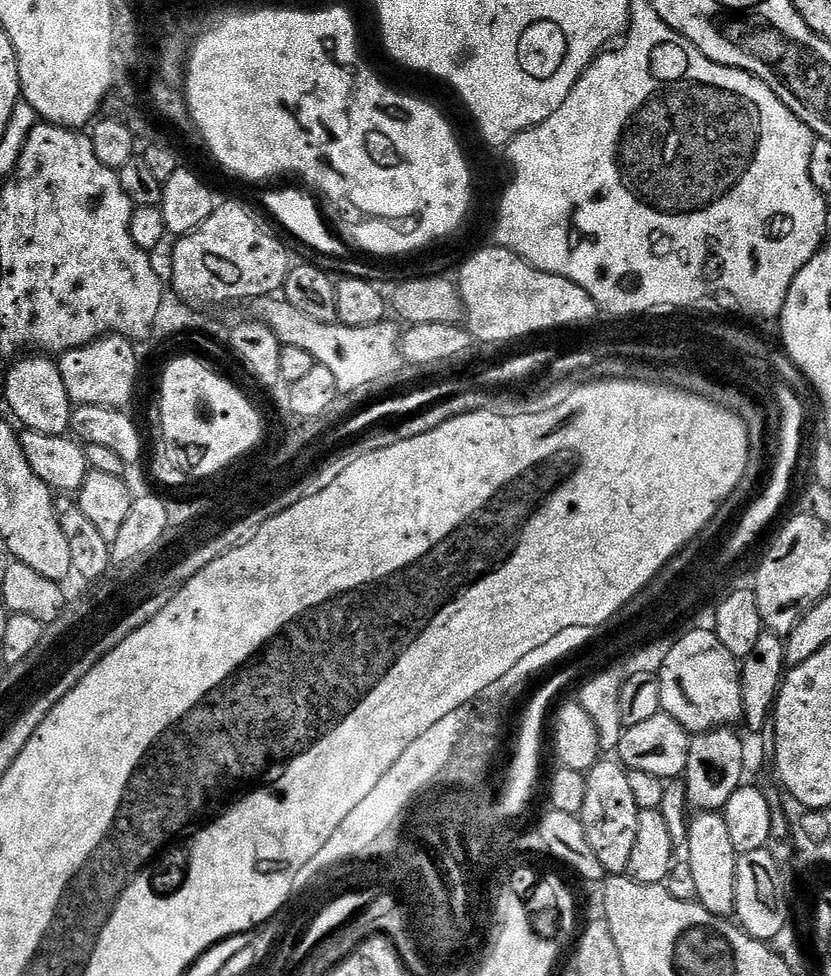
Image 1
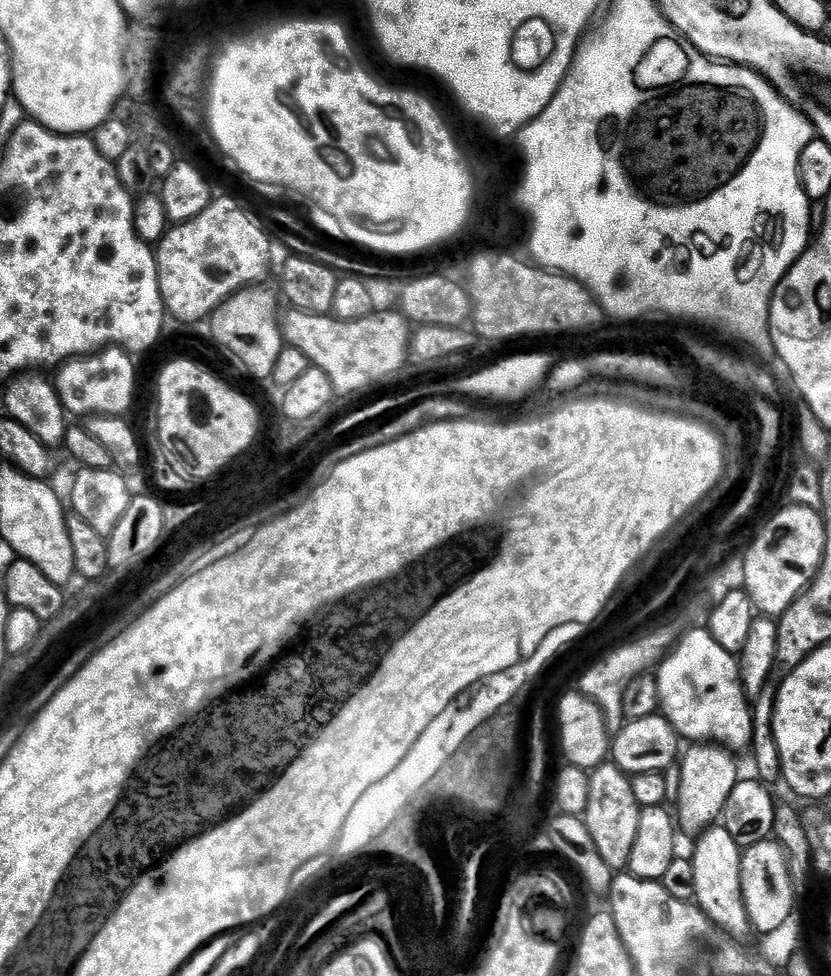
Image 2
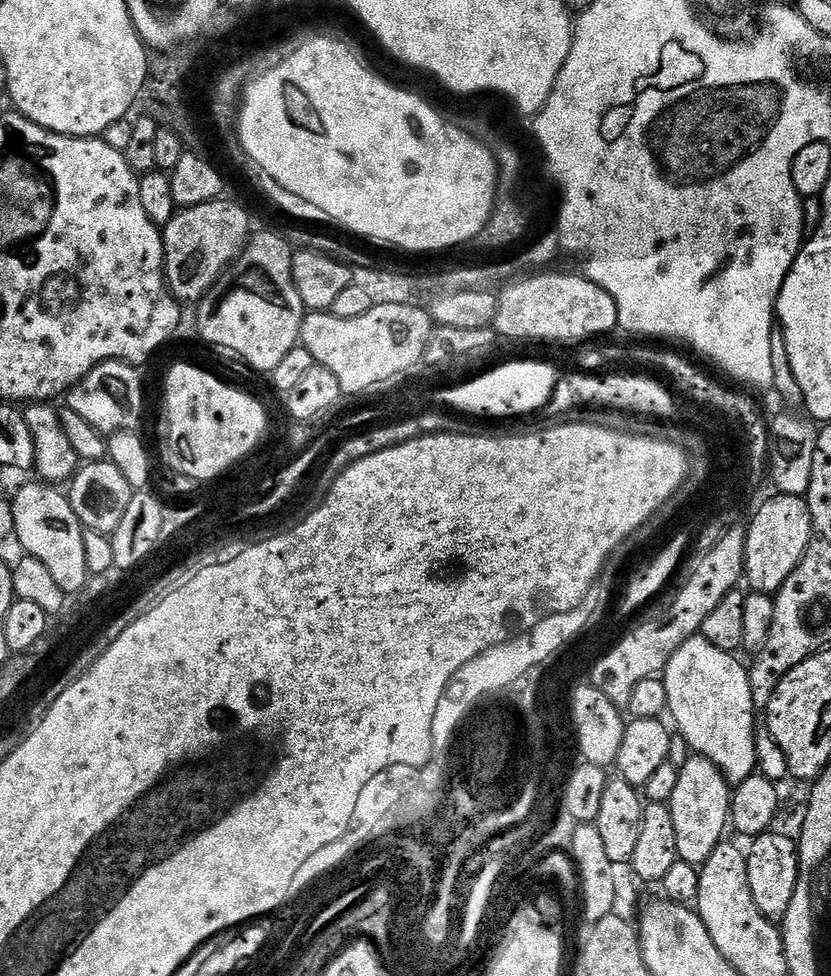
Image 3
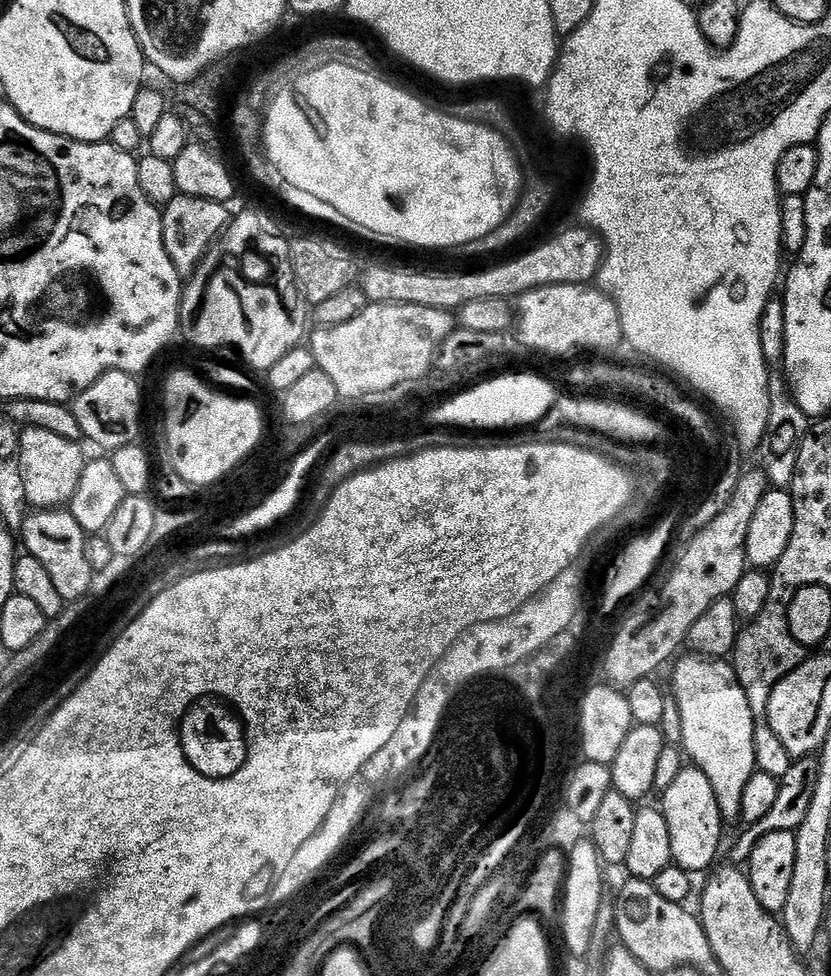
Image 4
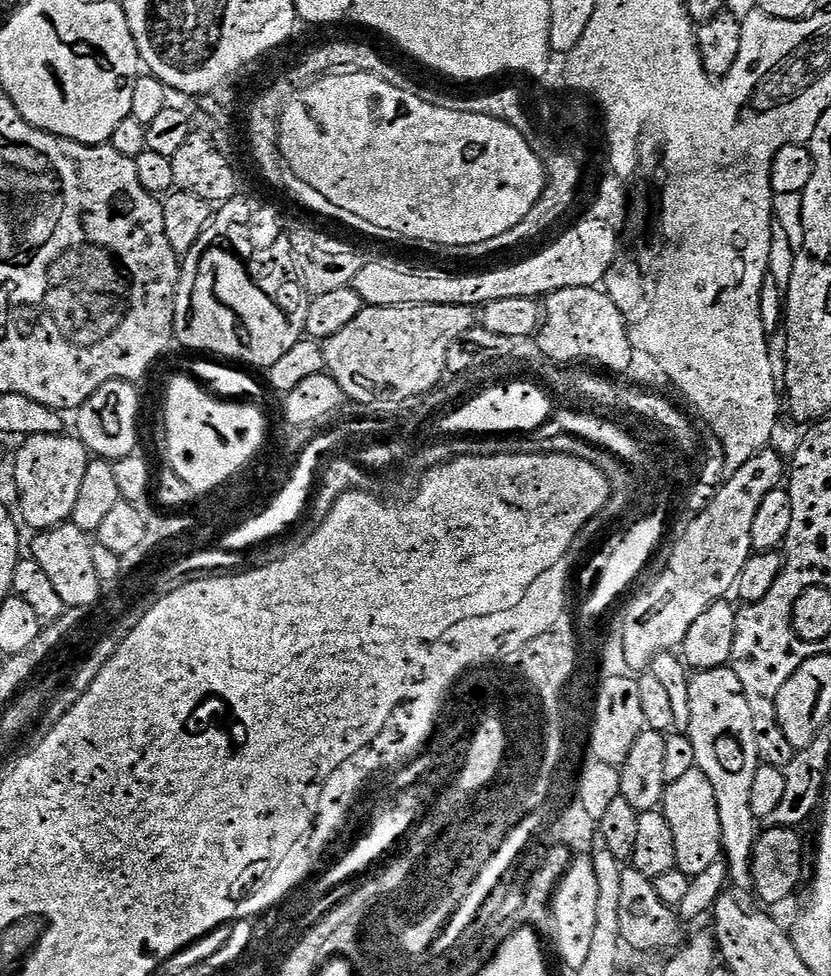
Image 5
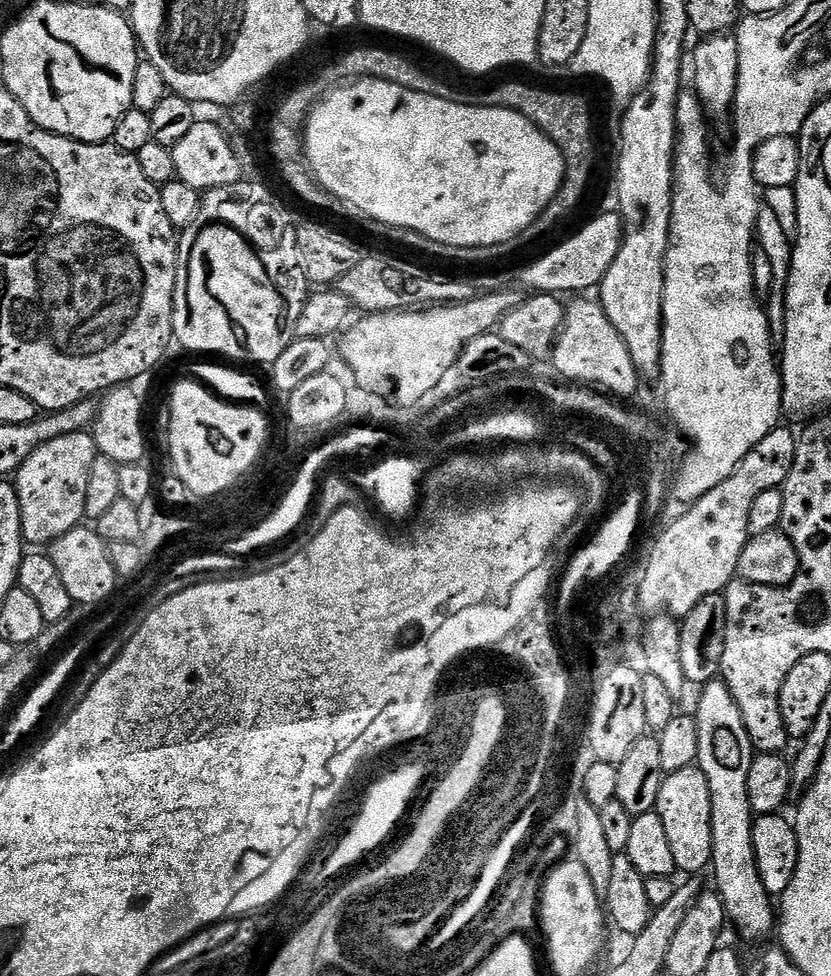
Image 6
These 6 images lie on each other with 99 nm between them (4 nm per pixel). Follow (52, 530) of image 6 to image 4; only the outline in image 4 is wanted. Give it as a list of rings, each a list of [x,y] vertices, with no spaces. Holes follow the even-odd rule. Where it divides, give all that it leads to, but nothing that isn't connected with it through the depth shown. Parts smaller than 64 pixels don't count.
[[[25,427],[20,434],[18,459],[25,476],[27,503],[36,510],[60,510],[78,490],[78,478],[86,463],[86,455],[77,442],[59,437],[48,429]]]

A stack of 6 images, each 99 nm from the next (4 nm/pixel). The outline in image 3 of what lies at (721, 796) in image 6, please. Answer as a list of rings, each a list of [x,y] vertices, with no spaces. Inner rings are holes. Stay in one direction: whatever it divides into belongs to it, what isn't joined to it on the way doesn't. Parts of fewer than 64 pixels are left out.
[[[699,634],[692,636],[670,658],[665,666],[662,679],[666,686],[668,712],[672,716],[671,723],[675,731],[684,736],[689,749],[693,753],[705,756],[714,764],[728,780],[729,785],[741,784],[756,772],[756,725],[758,710],[754,706],[754,698],[750,694],[750,678],[748,668],[736,661],[737,657],[726,650],[718,650],[718,646],[710,646],[706,638]]]

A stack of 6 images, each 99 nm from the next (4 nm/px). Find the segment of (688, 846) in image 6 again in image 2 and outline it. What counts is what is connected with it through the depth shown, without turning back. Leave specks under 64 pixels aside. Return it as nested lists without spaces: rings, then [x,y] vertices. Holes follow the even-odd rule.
[[[700,742],[683,753],[679,761],[682,770],[681,790],[674,802],[674,815],[681,833],[707,832],[724,815],[724,803],[730,798],[738,779],[733,753],[723,746],[711,742]]]

